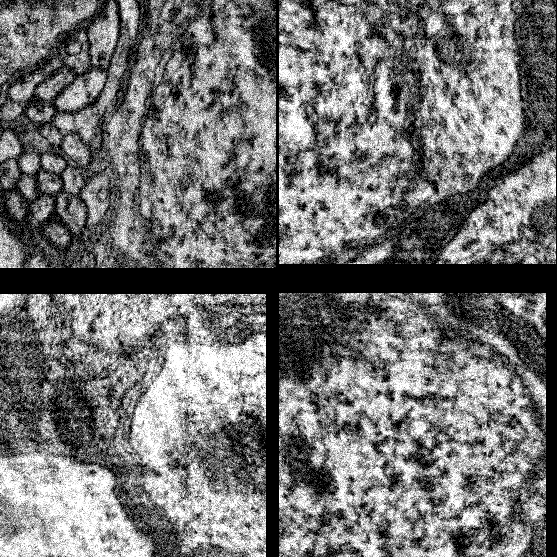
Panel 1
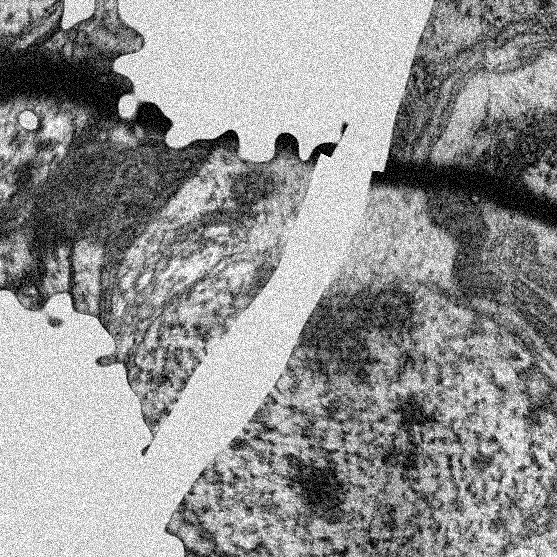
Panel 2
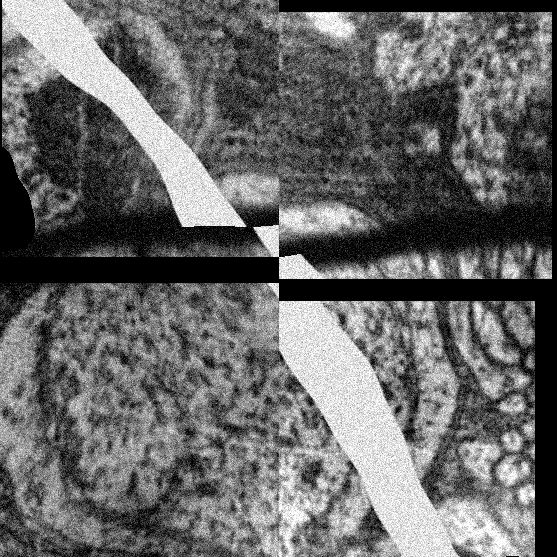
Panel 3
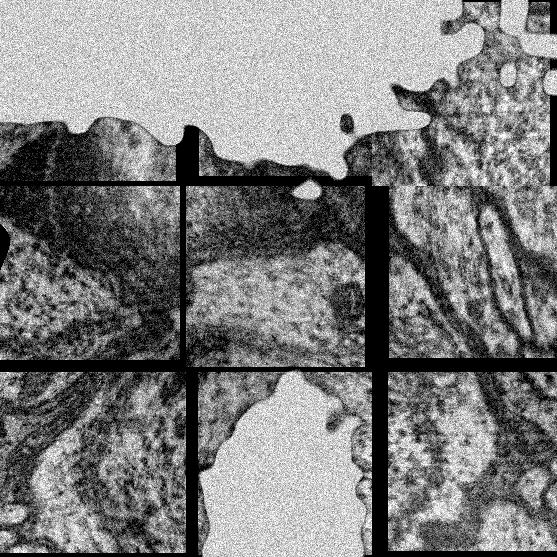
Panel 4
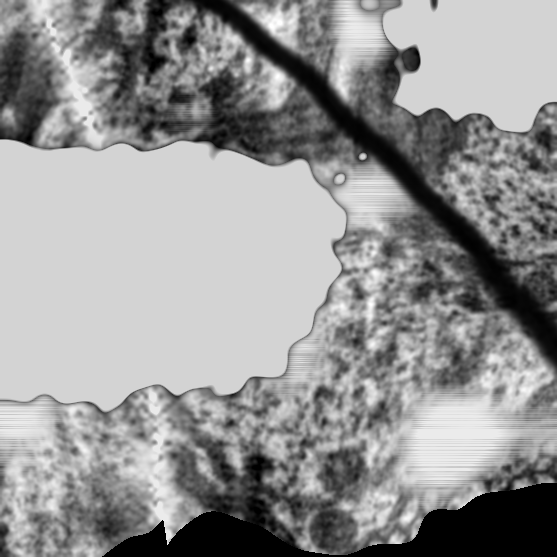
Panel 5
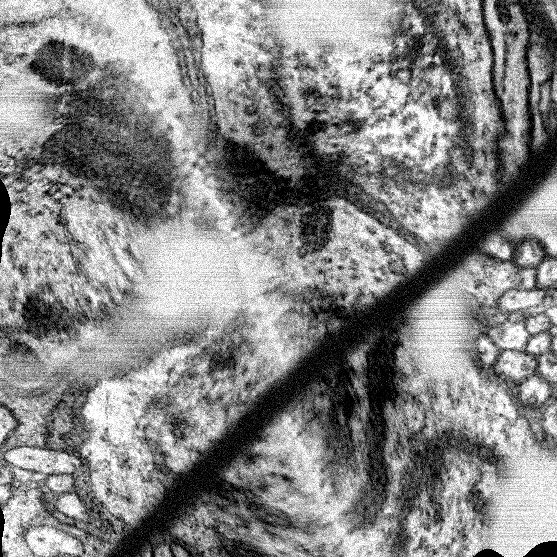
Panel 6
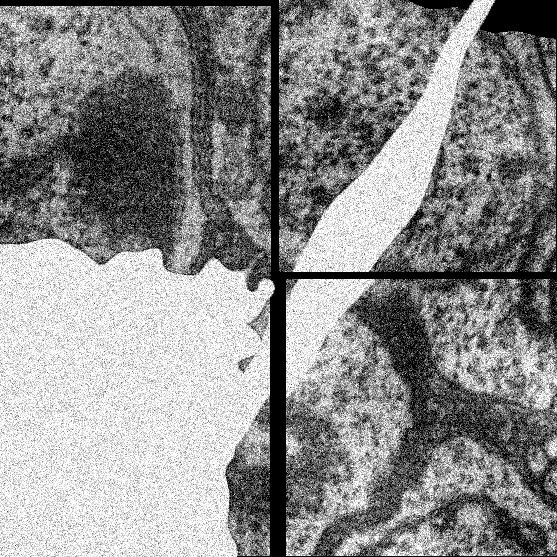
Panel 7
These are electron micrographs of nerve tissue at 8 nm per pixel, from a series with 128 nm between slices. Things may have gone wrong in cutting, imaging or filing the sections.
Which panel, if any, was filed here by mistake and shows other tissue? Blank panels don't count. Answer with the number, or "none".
none

